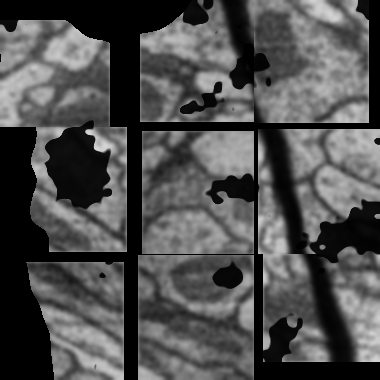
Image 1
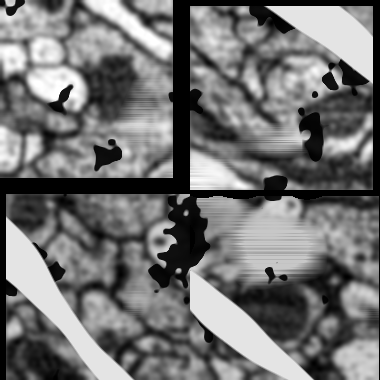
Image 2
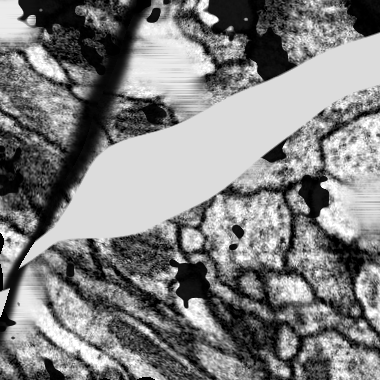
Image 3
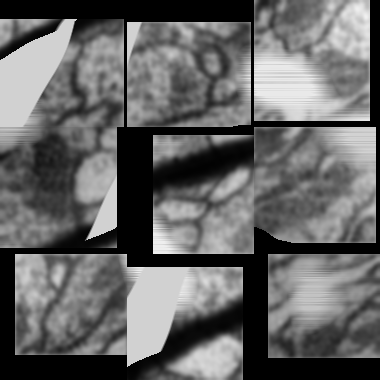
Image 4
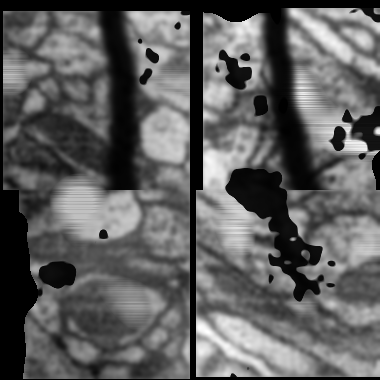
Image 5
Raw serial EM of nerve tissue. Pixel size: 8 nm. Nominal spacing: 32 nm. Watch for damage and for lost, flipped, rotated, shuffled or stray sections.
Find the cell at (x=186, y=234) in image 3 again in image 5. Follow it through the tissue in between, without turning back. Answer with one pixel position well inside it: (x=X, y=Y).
(x=34, y=68)

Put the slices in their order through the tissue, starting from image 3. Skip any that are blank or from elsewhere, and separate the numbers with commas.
3, 4, 1, 2, 5

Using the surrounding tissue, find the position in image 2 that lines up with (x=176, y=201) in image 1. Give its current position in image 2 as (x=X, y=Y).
(x=295, y=47)

